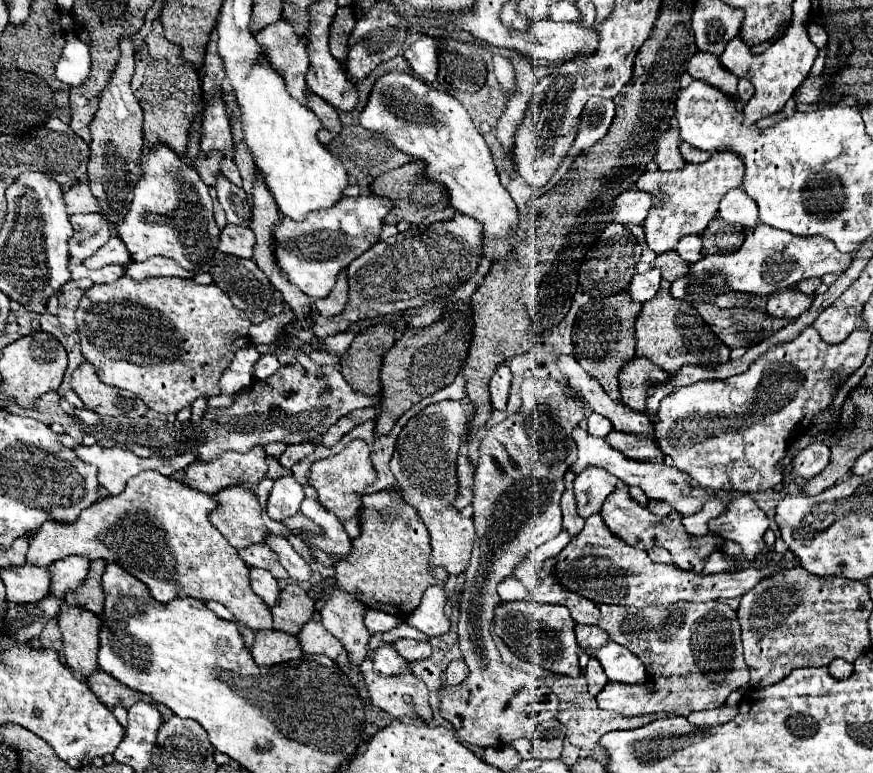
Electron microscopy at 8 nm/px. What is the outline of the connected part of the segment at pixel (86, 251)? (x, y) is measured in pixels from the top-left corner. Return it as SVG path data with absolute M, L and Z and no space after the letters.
M101 212L73 214L69 220L75 232L69 238L69 256L73 264L81 264L85 258L93 256L113 236L111 222Z

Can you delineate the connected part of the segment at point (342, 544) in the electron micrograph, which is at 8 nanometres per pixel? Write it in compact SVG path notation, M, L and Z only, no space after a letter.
M305 498L301 504L301 514L321 528L319 534L301 532L303 542L309 542L309 546L319 548L329 556L345 558L351 552L351 540L347 538L341 522L337 522L337 518L333 518L333 514L329 514L317 500Z

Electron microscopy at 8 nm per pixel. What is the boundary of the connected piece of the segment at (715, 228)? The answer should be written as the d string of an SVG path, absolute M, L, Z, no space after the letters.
M715 218L709 222L705 232L701 234L701 240L703 240L703 248L701 248L703 256L729 254L729 252L735 252L743 244L745 230L737 226L729 226L721 218Z

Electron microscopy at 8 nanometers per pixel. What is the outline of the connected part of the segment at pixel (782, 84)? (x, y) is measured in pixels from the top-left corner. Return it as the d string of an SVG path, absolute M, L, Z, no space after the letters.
M795 6L795 16L792 17L791 26L787 32L777 38L765 52L753 54L751 48L735 36L721 54L721 64L735 76L745 76L755 86L753 98L745 106L745 122L753 124L765 116L771 116L779 112L785 102L791 98L795 88L807 78L815 58L817 58L817 46L809 40L806 21L811 6Z

